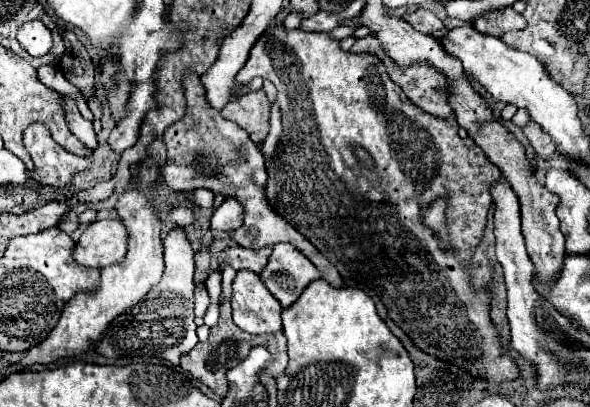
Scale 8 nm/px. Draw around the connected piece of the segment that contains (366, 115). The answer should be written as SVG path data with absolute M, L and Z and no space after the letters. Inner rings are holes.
M273 27L271 31L267 31L269 35L261 35L255 43L255 47L251 49L251 55L247 59L247 63L243 65L243 69L237 73L237 83L249 83L255 77L263 77L269 79L275 87L277 87L277 103L281 109L281 123L283 123L283 131L281 137L277 141L277 149L273 159L267 163L267 185L265 185L265 197L271 205L271 209L275 213L279 213L285 221L289 221L289 225L293 225L305 239L309 239L341 273L343 279L353 279L369 289L373 289L381 299L383 305L387 307L387 315L393 323L397 323L415 343L417 349L421 349L423 353L445 361L449 365L457 365L463 367L465 373L469 373L471 377L477 379L485 379L491 385L499 385L503 381L515 381L519 379L519 367L517 363L509 357L507 349L501 345L501 337L497 333L497 329L493 327L491 315L489 315L489 301L491 301L491 293L485 289L475 289L471 283L471 275L465 271L467 263L473 257L475 247L481 243L483 231L485 231L485 223L487 223L487 213L489 207L493 203L491 199L491 185L501 177L501 171L497 169L497 165L493 165L483 149L471 139L461 139L457 135L457 121L455 117L449 119L439 119L433 115L427 115L425 111L421 111L417 105L413 105L405 93L387 77L385 65L373 57L373 55L363 55L363 53L349 53L349 51L341 51L339 49L339 41L331 39L327 33L301 33L299 29L295 31L287 31L283 27ZM355 147L363 147L371 157L373 157L373 169L365 169L363 163L357 159L355 155ZM437 199L447 199L447 209L445 209L445 225L449 229L449 247L445 249L445 245L441 243L441 239L423 223L423 207L437 201Z

